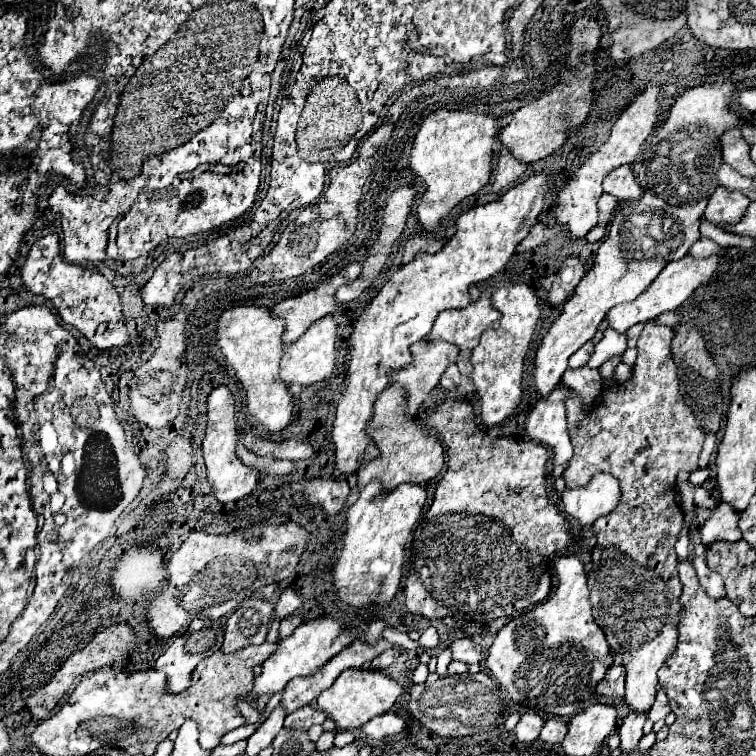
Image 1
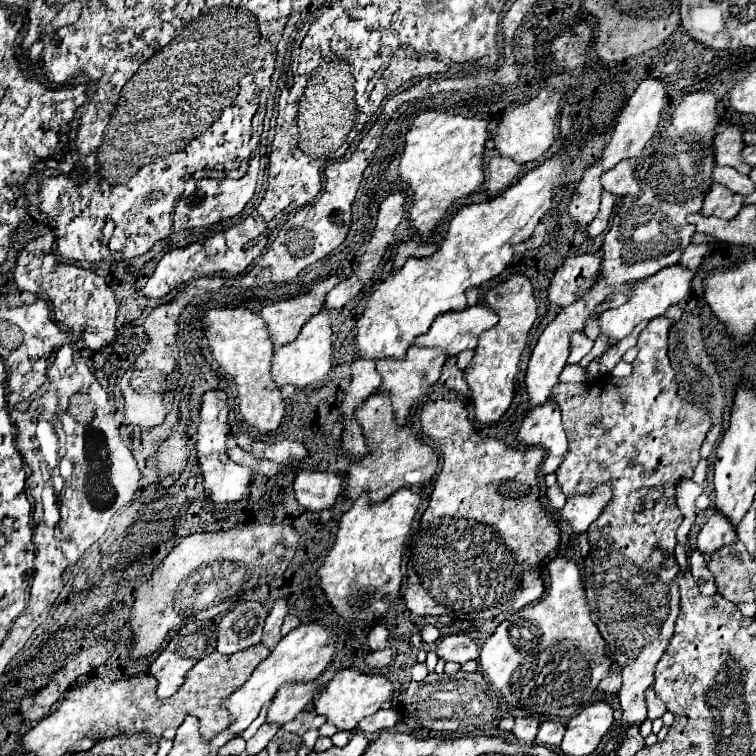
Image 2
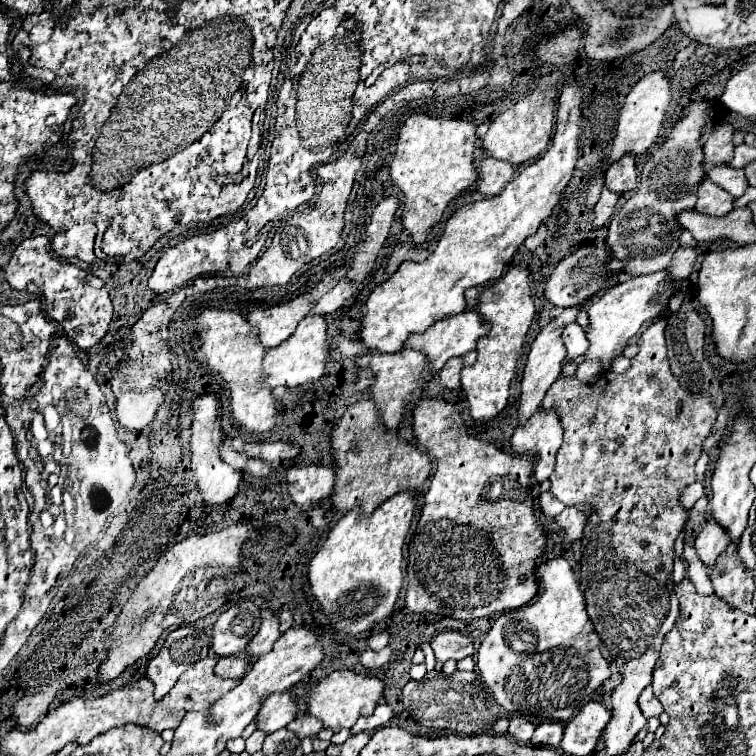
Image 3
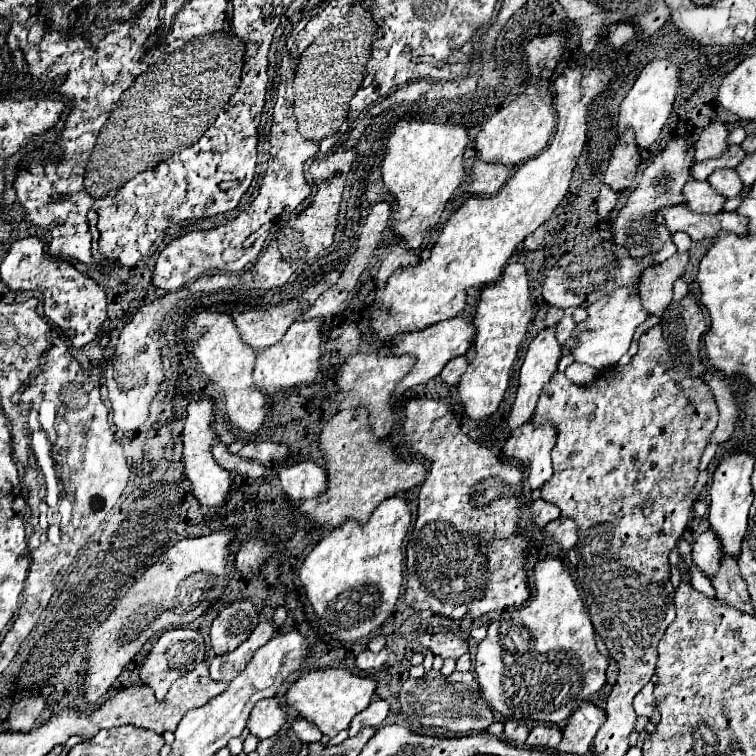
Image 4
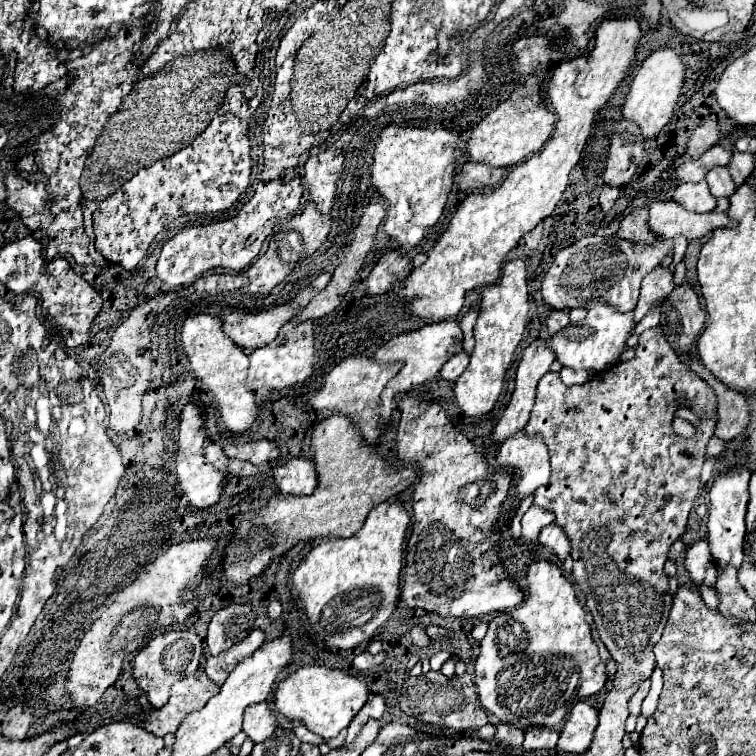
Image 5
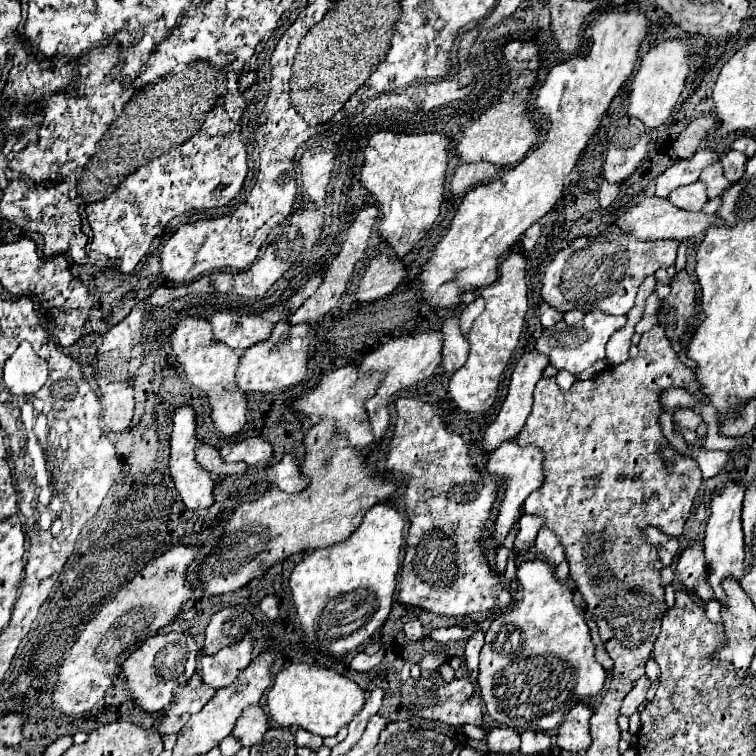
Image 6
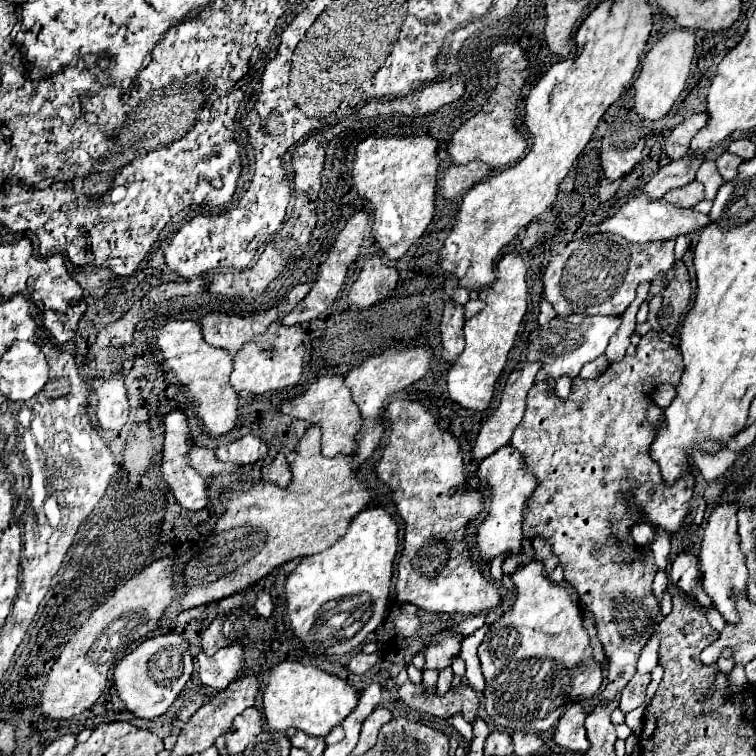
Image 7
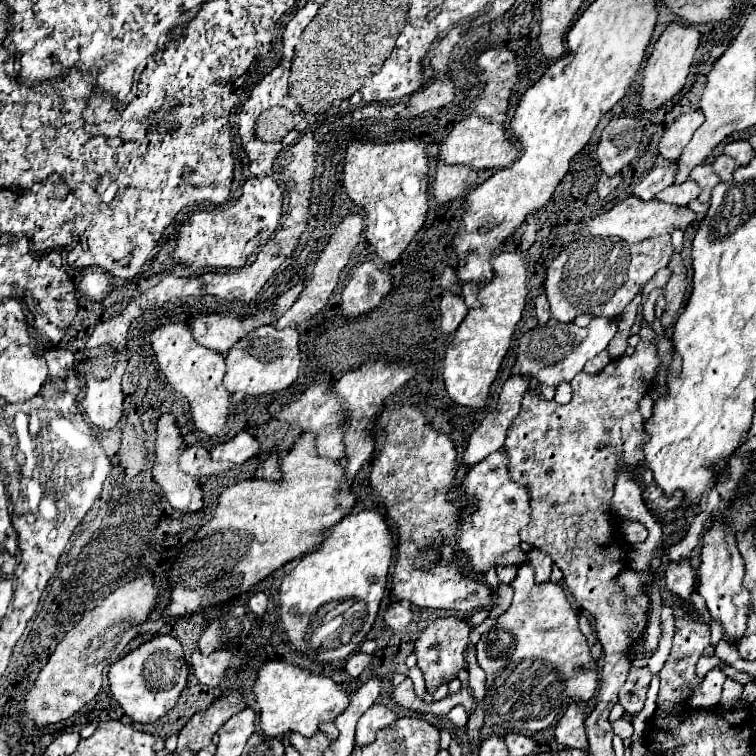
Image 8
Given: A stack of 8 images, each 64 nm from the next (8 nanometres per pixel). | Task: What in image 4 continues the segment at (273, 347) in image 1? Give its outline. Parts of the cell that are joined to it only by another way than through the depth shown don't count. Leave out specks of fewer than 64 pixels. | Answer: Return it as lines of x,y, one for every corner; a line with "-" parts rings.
200,312
190,320
188,334
192,340
190,344
192,344
194,358
198,360
202,372
214,384
220,384
222,388
228,420
244,432
256,432
262,426
264,416
266,416
266,408
264,408
266,398
252,382
252,368
254,368
256,352
250,346
240,342
236,334
236,326
232,324
232,318
228,314

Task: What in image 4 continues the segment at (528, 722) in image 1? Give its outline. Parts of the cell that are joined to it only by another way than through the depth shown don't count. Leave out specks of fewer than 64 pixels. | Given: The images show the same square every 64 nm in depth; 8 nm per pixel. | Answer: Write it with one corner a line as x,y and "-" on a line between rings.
506,722
504,724
504,732
502,732
502,738
508,742
508,744
514,744
514,746
518,746
518,748
522,748
524,746
524,740
526,740
526,736
528,736
528,728
526,726
522,726
522,724
518,724
518,722

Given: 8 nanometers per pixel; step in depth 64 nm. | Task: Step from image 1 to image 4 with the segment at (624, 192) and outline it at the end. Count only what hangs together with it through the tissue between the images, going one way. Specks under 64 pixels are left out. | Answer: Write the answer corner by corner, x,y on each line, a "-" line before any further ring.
628,128
628,132
624,132
616,142
604,182
616,192
630,188
638,164
640,164
640,148
636,148
636,138
632,136
632,128

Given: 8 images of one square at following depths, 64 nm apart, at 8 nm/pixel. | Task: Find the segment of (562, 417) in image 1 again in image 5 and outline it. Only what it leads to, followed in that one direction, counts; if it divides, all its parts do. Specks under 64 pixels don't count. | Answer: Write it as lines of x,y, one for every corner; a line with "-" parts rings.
518,432
500,444
500,450
496,454
496,466
514,472
516,502
512,504
512,510
506,514
506,520
510,520
518,504
530,494
534,494
536,488
548,482
548,448
542,442
542,438
530,438
526,436
526,432

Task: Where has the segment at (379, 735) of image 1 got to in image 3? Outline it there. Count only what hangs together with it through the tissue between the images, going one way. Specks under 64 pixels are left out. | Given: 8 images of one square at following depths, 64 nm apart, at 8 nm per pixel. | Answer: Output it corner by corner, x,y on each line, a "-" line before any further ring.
378,704
378,708
370,716
360,716
360,720
352,728
352,734
360,732
360,730
376,730
376,728
388,724
388,720
392,716
394,716
394,712
388,704

